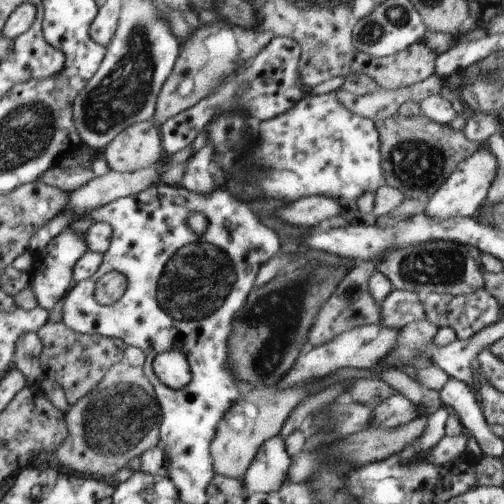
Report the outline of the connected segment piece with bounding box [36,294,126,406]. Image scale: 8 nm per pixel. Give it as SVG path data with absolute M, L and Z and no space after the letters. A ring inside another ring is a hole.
M63 297L48 310L50 316L36 334L42 344L39 364L44 378L56 382L64 392L70 406L78 402L83 395L89 394L101 382L103 375L115 363L123 360L126 345L122 340L93 334L79 334L67 328L62 320Z

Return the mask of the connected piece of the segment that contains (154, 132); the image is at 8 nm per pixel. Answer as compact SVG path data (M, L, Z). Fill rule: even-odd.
M152 120L127 127L103 150L109 170L120 173L153 167L161 156L158 127Z

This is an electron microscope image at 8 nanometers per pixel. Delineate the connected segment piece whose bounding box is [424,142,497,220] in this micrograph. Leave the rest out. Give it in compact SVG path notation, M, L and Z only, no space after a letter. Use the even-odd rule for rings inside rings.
M481 143L479 150L475 150L471 156L461 160L451 171L451 174L447 175L441 186L438 186L435 194L428 198L424 214L427 214L429 218L437 218L437 220L457 216L463 218L475 216L477 210L485 204L485 194L495 177L496 166L496 158L489 150L488 144Z

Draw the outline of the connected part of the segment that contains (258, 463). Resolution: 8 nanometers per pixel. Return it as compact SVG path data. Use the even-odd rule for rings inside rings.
M273 436L259 447L253 462L242 476L243 491L266 493L281 488L287 482L287 470L291 466L290 455L286 452L285 440Z

